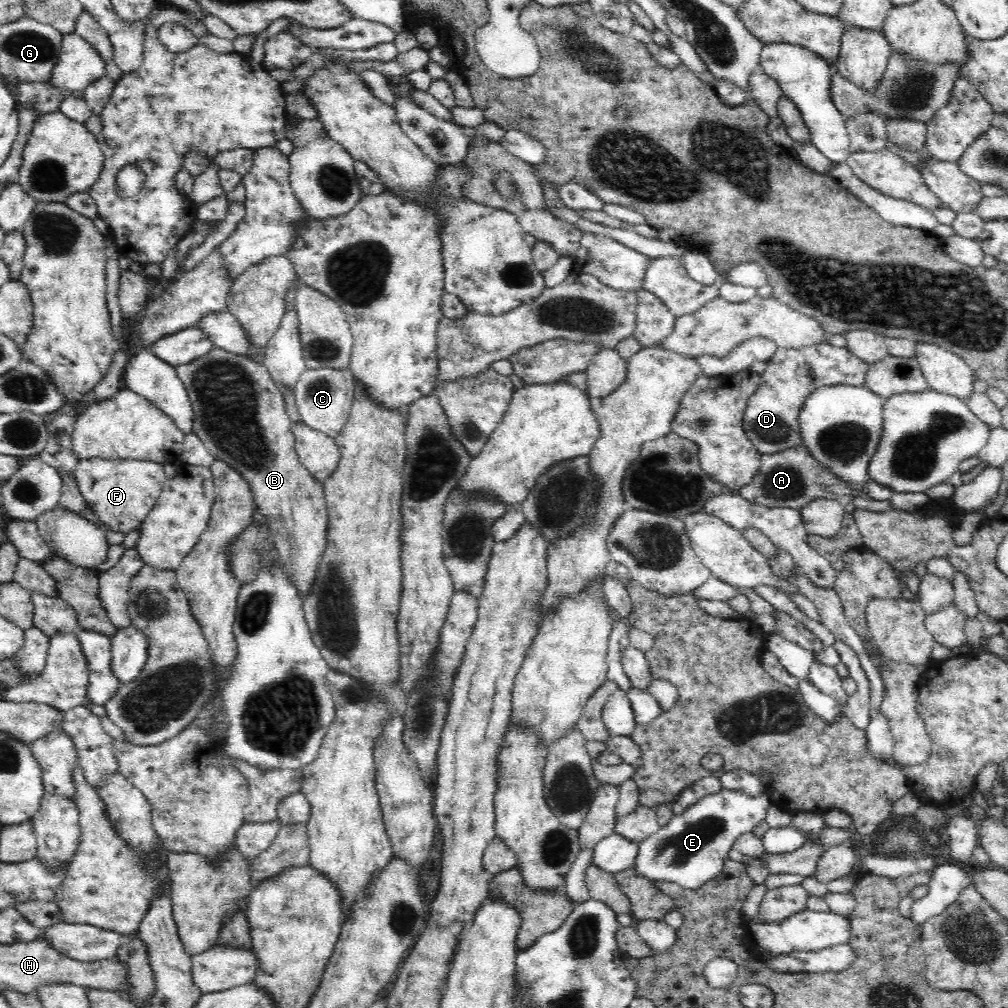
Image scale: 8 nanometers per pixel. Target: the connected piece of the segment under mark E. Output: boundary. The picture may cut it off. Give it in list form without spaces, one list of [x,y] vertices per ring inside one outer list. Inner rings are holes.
[[[723,788],[720,792],[704,796],[698,802],[684,808],[680,814],[673,814],[672,818],[662,824],[654,834],[638,843],[637,855],[631,866],[632,871],[636,877],[644,878],[656,885],[672,883],[680,889],[693,890],[693,892],[704,889],[724,873],[724,864],[729,859],[728,854],[736,838],[747,832],[753,832],[755,826],[766,819],[768,809],[772,806],[771,794],[767,790],[762,791],[760,796],[751,796],[744,790]]]

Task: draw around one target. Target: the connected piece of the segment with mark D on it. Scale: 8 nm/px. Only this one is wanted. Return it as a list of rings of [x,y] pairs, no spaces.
[[[828,342],[801,347],[777,346],[774,354],[766,361],[760,387],[750,396],[745,406],[742,426],[746,436],[760,454],[802,445],[797,416],[806,398],[822,386],[846,384],[862,387],[868,365],[846,347],[834,346]]]

